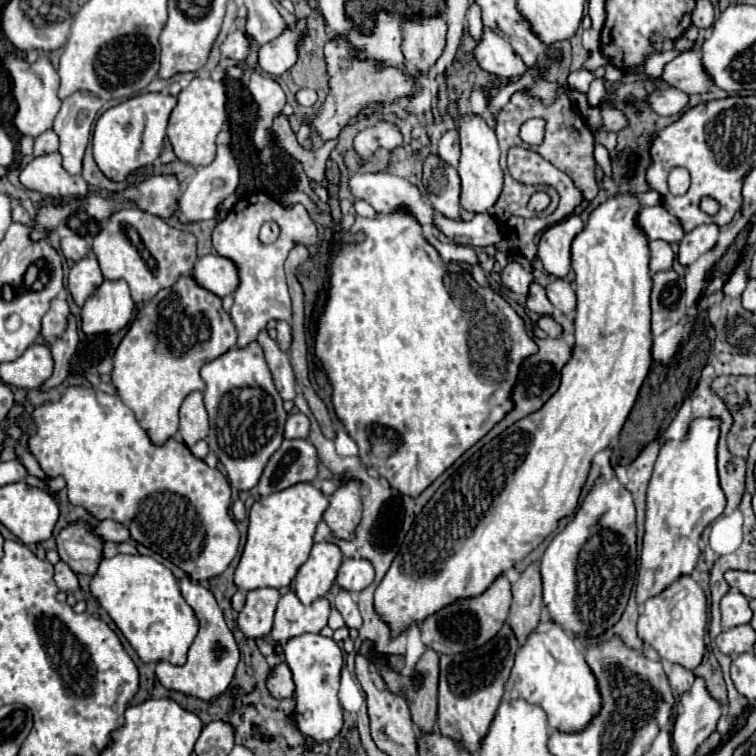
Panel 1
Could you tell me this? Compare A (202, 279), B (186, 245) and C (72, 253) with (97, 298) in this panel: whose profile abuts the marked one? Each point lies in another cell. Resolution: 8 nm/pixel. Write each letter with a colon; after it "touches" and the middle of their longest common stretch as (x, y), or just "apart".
A: apart
B: touches (127, 286)
C: apart

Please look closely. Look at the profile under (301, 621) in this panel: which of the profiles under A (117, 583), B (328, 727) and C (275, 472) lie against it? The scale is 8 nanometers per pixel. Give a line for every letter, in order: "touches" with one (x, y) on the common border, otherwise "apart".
A: apart
B: touches (299, 635)
C: apart

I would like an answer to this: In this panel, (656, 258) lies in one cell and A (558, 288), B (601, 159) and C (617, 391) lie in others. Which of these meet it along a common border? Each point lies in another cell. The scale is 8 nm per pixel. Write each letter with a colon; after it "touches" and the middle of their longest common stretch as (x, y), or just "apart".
A: apart
B: apart
C: touches (649, 257)

